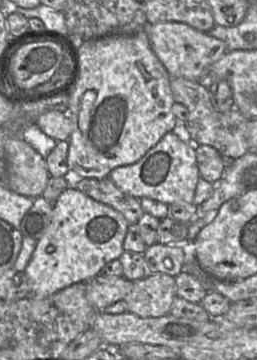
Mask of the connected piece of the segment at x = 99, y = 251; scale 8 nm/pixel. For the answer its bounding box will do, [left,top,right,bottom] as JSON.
[23,171,129,299]

